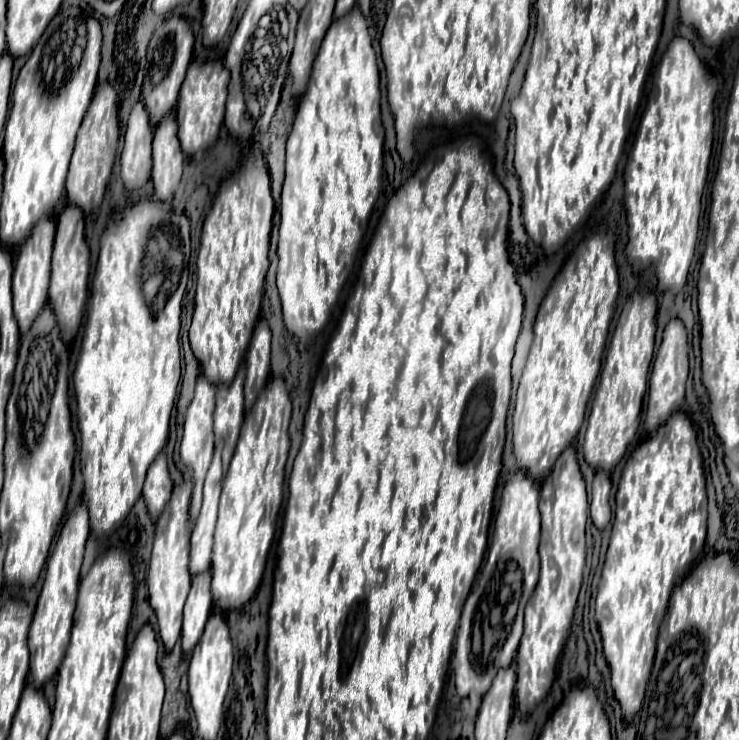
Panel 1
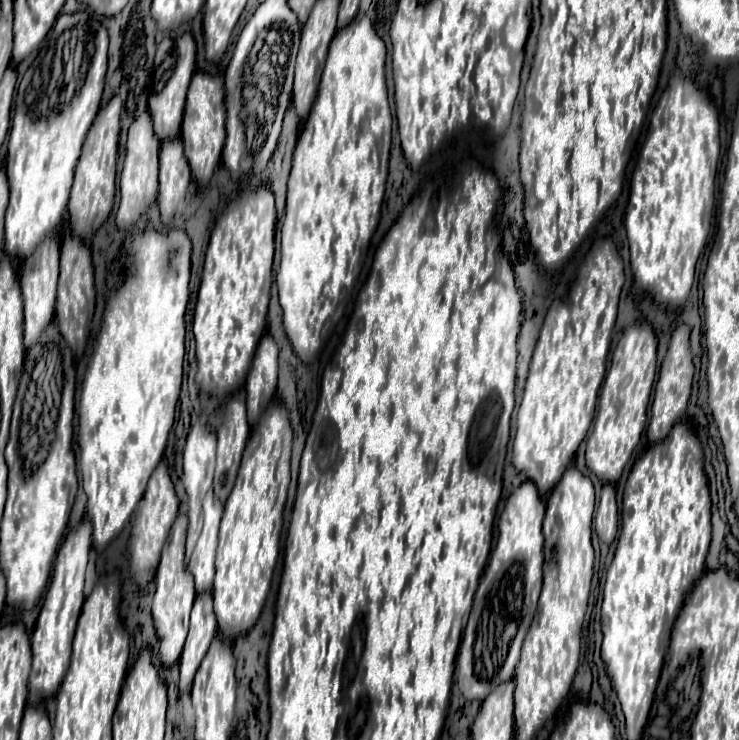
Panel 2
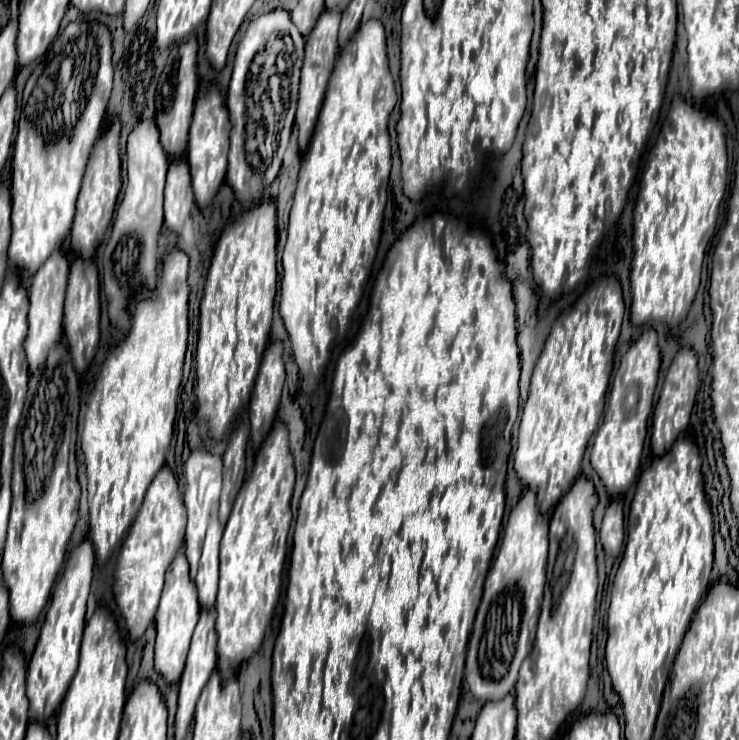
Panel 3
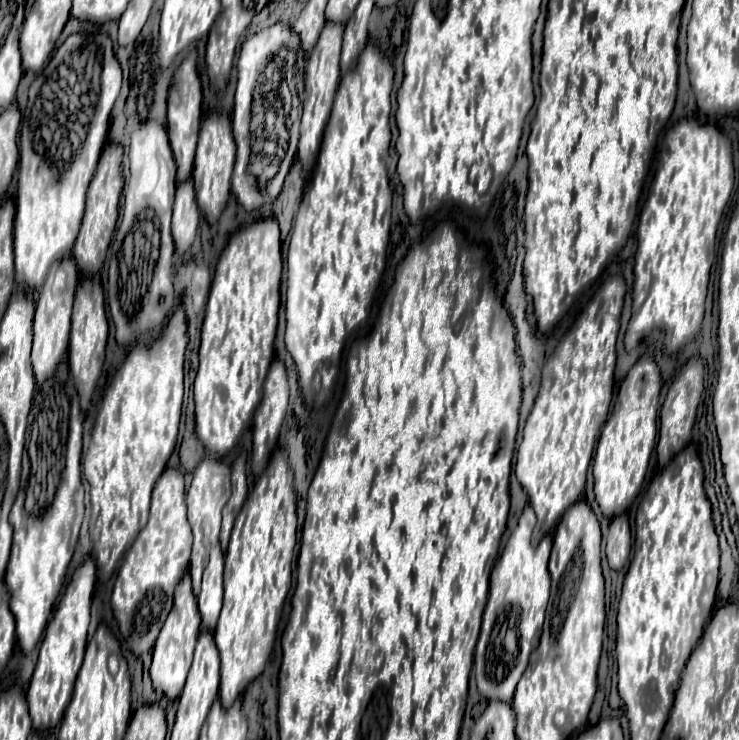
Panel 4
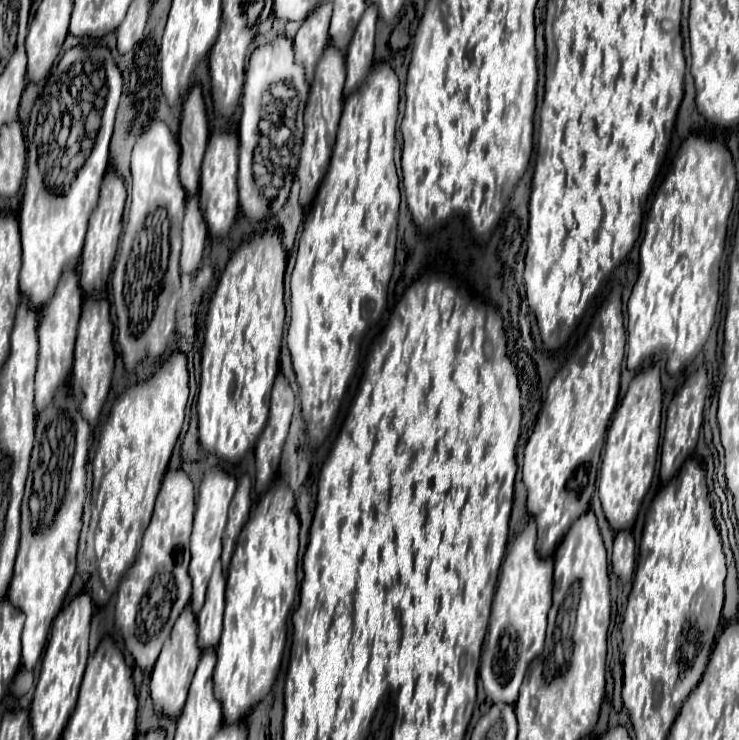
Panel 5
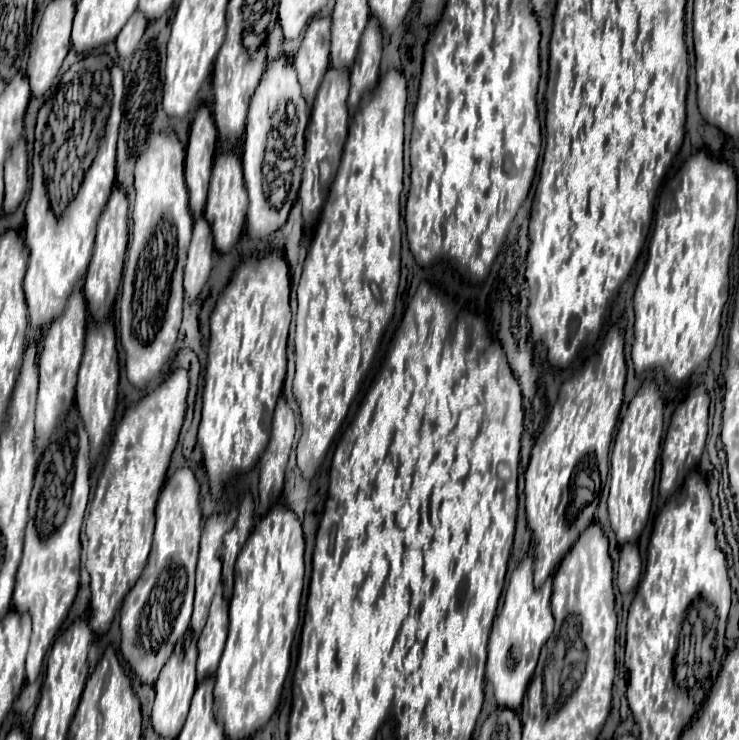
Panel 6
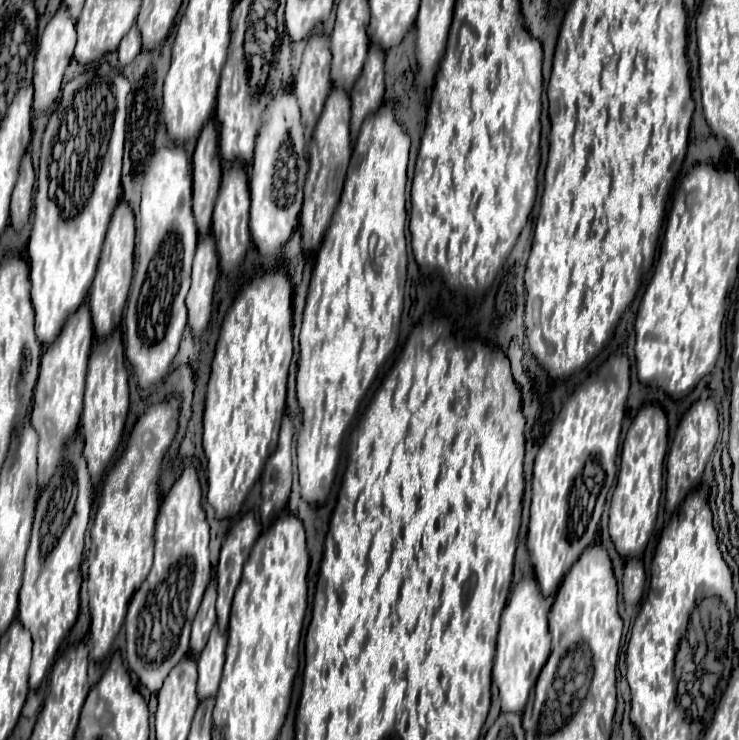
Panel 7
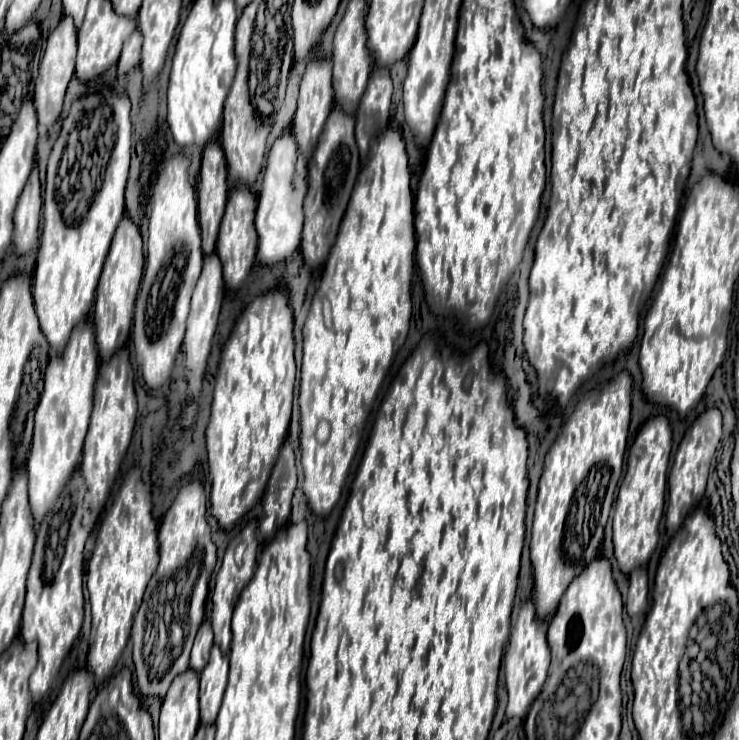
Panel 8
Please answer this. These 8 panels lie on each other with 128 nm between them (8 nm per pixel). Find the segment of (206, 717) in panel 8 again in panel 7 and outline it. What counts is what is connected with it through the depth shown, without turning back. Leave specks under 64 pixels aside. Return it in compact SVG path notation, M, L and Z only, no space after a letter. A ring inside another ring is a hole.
M214 626L208 644L198 660L198 700L216 696L222 678L222 666L226 658L226 636Z

